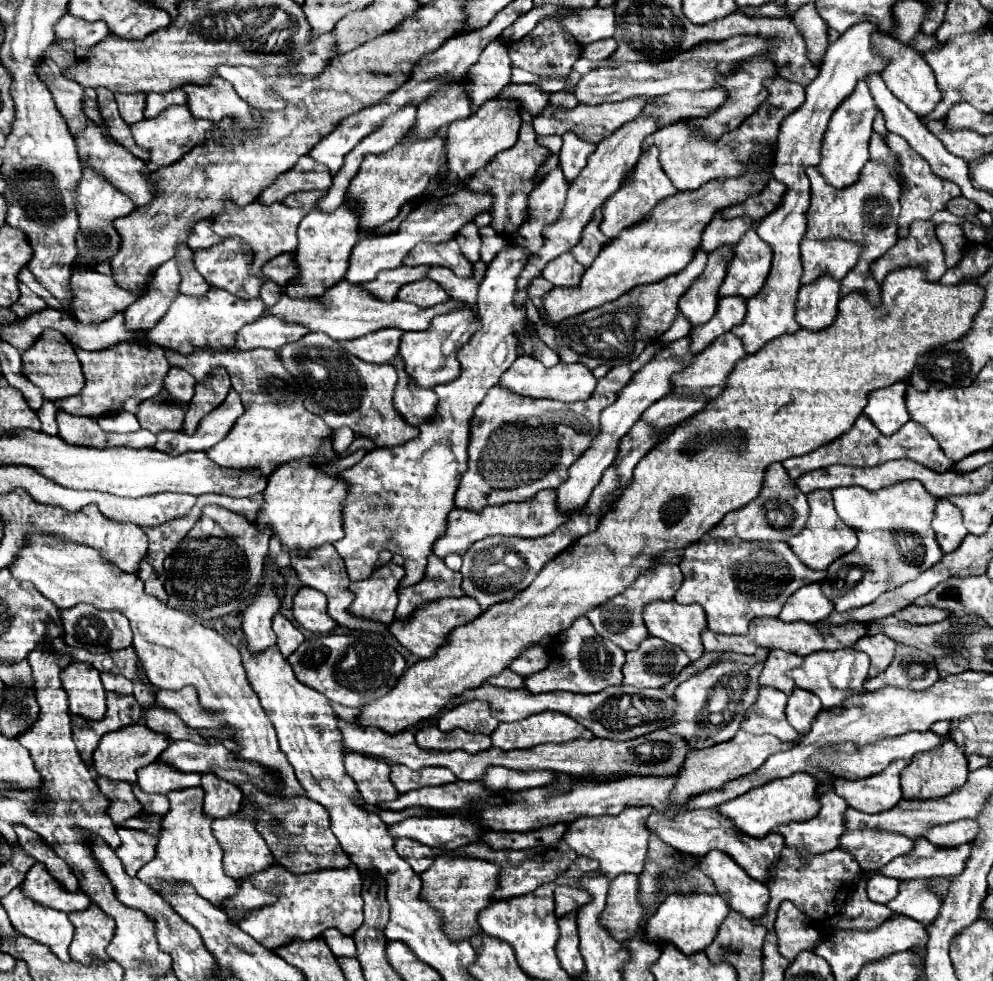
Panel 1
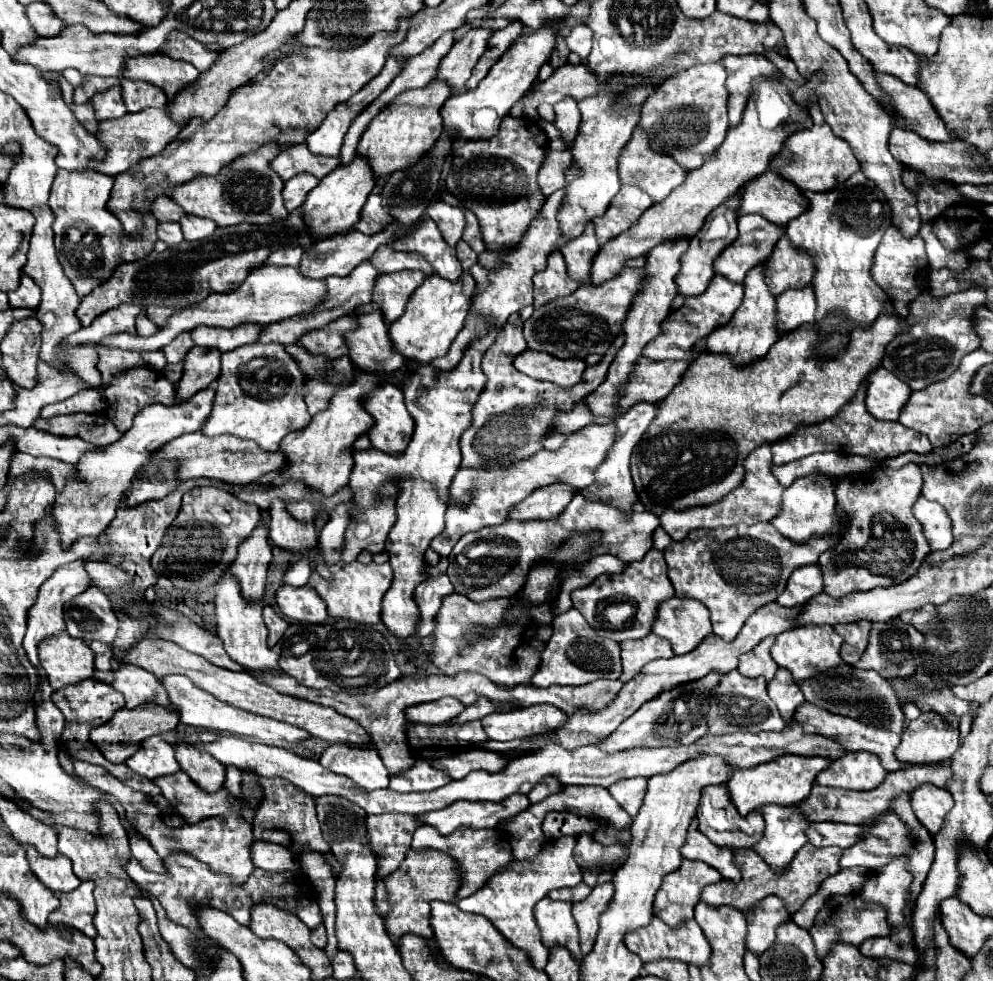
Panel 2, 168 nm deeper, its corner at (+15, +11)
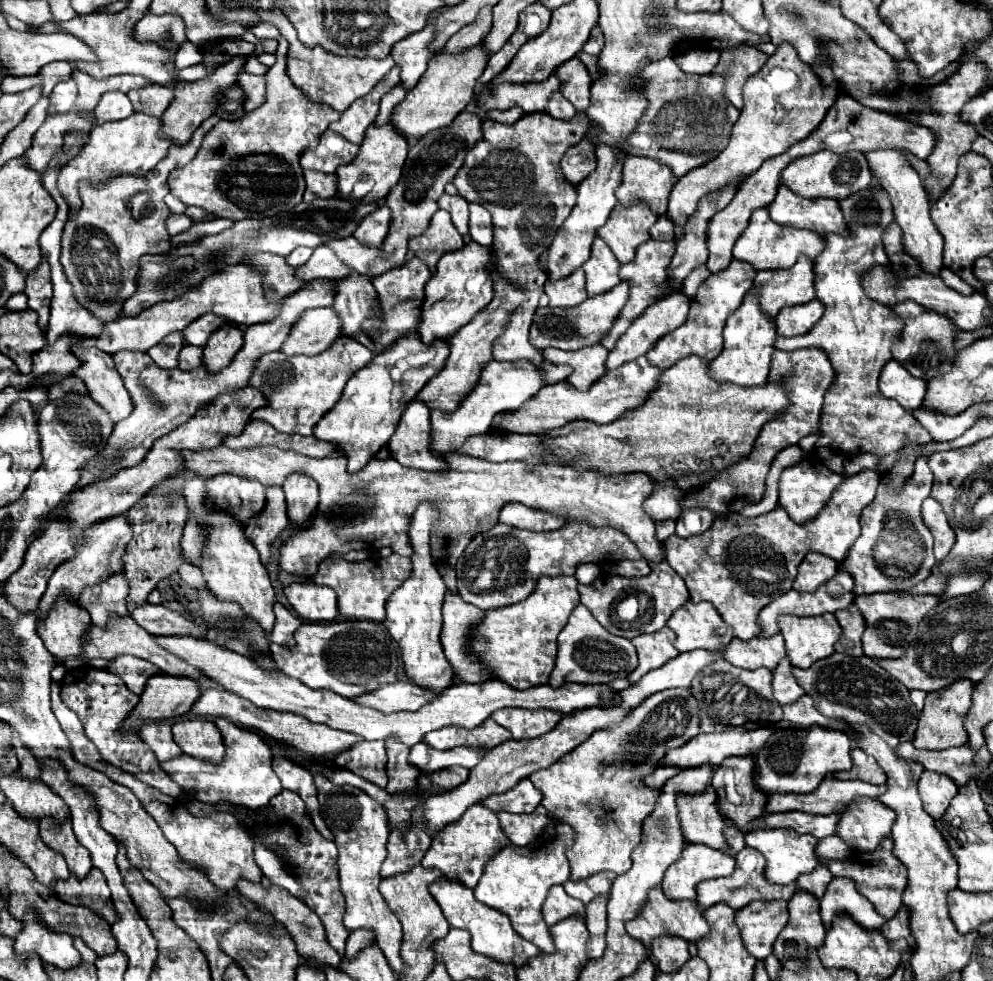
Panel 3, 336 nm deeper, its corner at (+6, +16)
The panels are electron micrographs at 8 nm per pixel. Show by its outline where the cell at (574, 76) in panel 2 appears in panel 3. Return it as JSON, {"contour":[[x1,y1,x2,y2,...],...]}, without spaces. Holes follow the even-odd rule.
{"contour":[[556,74,538,84,498,84,494,92,482,92,482,100,476,100,476,108,490,112,520,106,524,112,542,112,554,90,560,90]]}

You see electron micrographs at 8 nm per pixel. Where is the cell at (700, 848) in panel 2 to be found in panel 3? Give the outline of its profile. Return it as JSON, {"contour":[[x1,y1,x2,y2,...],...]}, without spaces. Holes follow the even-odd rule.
{"contour":[[714,788,702,792,702,796,682,796,682,800,678,800,678,820,682,820,686,842,706,844,728,854,726,838,722,834,724,822,716,802,718,794]]}

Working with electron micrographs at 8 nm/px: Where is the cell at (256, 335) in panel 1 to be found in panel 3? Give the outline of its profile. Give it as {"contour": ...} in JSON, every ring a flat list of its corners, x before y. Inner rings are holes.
{"contour":[[206,314,206,316,194,320,190,326,186,326,182,334,184,334,184,340,186,340,188,344,192,344,192,346,204,346,206,340,208,340,208,336,210,336,214,330,218,330,222,324,230,324,230,322,228,322,228,320,222,320,222,318,218,318,218,316]]}

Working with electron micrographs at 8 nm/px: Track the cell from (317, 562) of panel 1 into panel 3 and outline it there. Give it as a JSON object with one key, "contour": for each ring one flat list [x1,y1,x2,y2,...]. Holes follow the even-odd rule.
{"contour":[[292,472,284,482,288,502,288,518,296,524,306,524,318,506,318,484,302,472]]}

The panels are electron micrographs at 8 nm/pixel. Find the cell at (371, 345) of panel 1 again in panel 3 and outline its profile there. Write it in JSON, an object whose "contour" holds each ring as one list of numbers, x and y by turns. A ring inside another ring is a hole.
{"contour":[[314,308,314,312,302,312,280,352,288,356,320,354,340,336,340,326,342,324,334,308]]}

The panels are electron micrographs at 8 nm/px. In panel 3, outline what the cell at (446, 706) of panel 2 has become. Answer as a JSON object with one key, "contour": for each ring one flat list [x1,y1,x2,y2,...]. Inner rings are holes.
{"contour":[[394,682,394,684,384,684,372,692,364,692,358,698,358,704,366,708,380,710,382,714,392,714,392,712,402,712,402,710,418,710,424,704,432,702,438,694,422,690,416,684,410,682]]}

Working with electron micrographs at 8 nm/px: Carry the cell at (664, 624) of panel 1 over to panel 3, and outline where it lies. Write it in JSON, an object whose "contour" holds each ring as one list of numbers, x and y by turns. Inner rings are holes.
{"contour":[[686,602,670,616,668,626,676,634,674,646,678,652,690,652,696,648,720,652,734,636,732,628,720,618,710,602]]}

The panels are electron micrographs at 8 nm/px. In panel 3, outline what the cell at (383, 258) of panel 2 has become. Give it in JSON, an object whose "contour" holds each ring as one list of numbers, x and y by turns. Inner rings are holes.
{"contour":[[354,236,350,238,342,238,342,240,332,240,330,246,338,252,340,260,346,260,346,264,350,264,350,268,368,274,368,264,372,264,372,260,382,252,382,248,366,248,362,242,354,240]]}

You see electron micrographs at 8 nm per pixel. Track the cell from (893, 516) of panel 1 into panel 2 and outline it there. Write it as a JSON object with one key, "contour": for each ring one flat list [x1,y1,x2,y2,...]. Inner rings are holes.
{"contour":[[909,463,901,469,877,467,857,477,843,477,835,485,837,507,845,515,845,529,839,543,819,557,819,569,825,581,825,593,841,599,849,593,871,591,875,587,889,587,899,585,901,581,909,579,923,563,923,557,931,551,919,521,913,517,913,505,921,495,921,469,915,463]]}

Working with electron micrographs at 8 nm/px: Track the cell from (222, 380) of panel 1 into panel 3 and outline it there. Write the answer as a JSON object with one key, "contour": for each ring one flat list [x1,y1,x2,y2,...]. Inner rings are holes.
{"contour":[[224,324,210,336,208,344,204,346,204,364,210,372,220,372,230,364,234,352,242,348,242,330,236,324]]}

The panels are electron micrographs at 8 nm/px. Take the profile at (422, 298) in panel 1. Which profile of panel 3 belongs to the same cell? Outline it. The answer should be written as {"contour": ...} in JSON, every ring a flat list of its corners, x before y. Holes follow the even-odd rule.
{"contour":[[412,258,404,266,392,268,386,274,372,280,372,284,378,292,378,304,382,304,382,316,386,316,386,320,382,320,382,324,378,324,378,320,366,320,366,324,362,324,362,332,370,332,370,336,374,336,374,344,378,344,378,348,384,350,400,334,418,328,418,308,422,308,424,286,430,280,430,276,432,276,432,272,428,270,428,266,422,260]]}

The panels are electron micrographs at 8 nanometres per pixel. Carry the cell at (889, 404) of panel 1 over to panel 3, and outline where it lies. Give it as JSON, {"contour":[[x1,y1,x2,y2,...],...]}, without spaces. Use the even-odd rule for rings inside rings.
{"contour":[[890,360,880,374,880,392,912,412,922,406,926,394,926,380,910,376,910,372,902,368,902,364]]}

